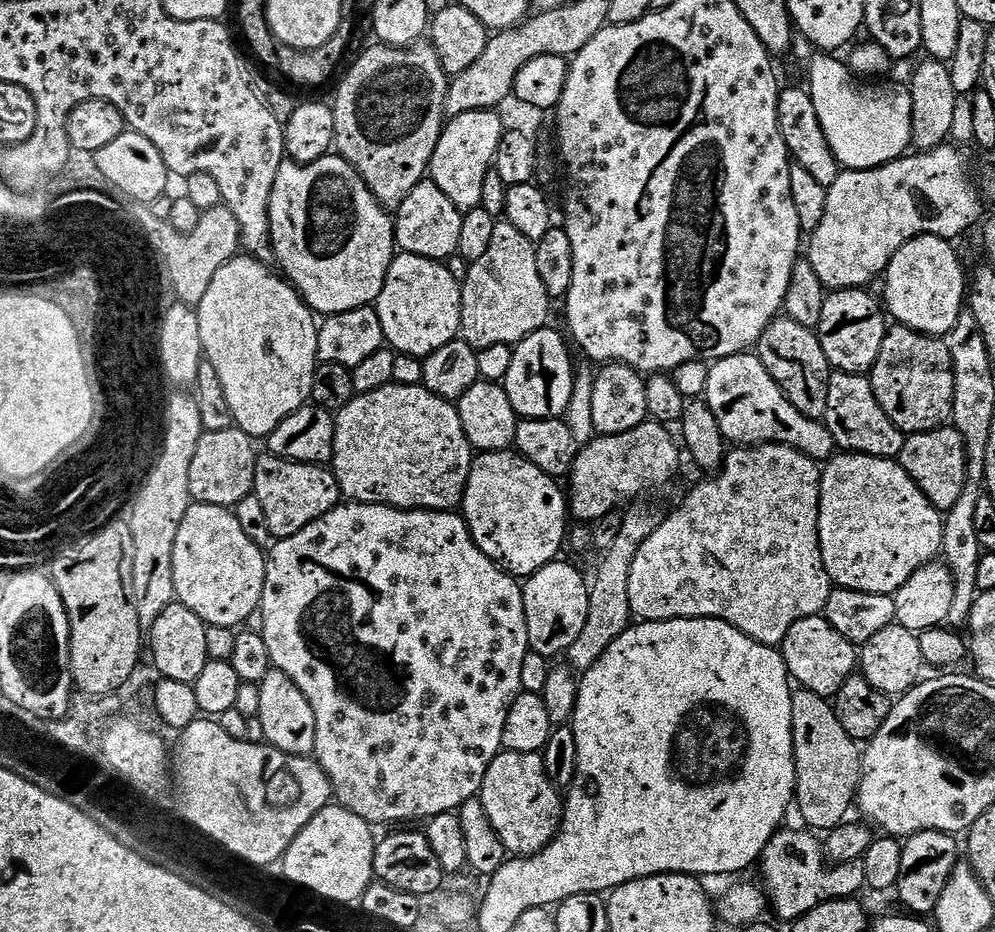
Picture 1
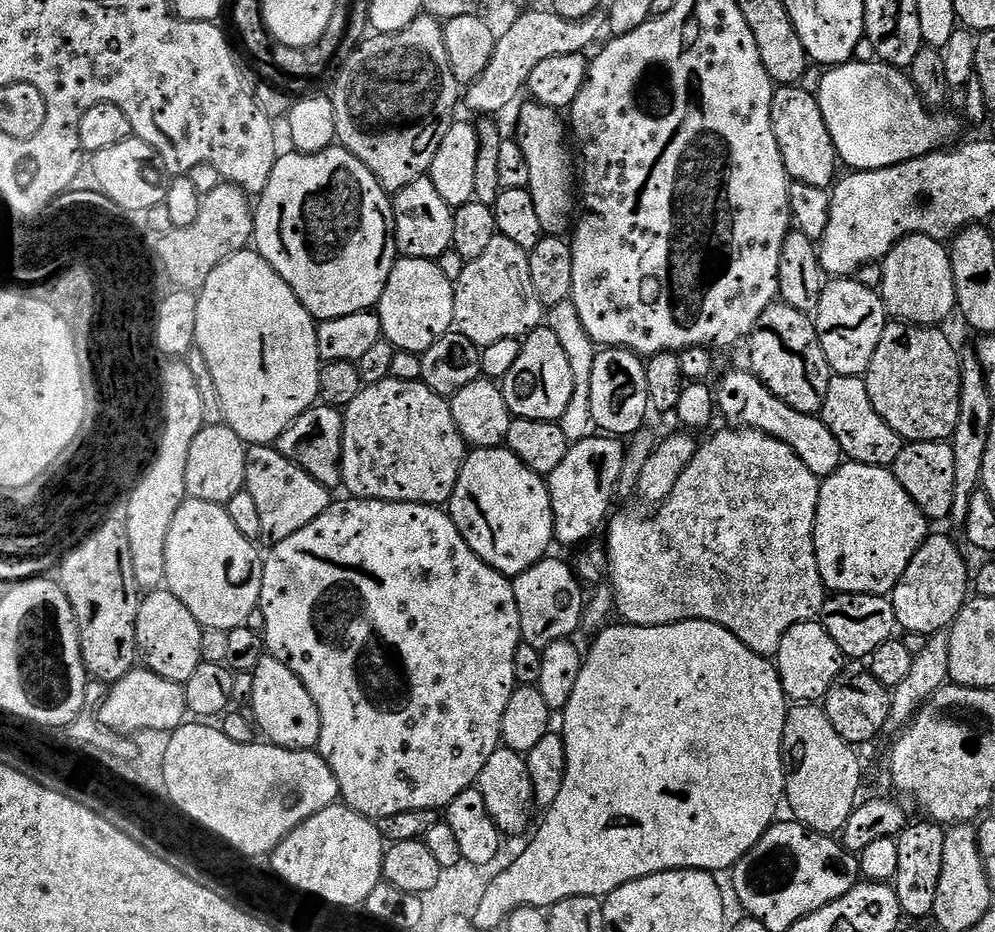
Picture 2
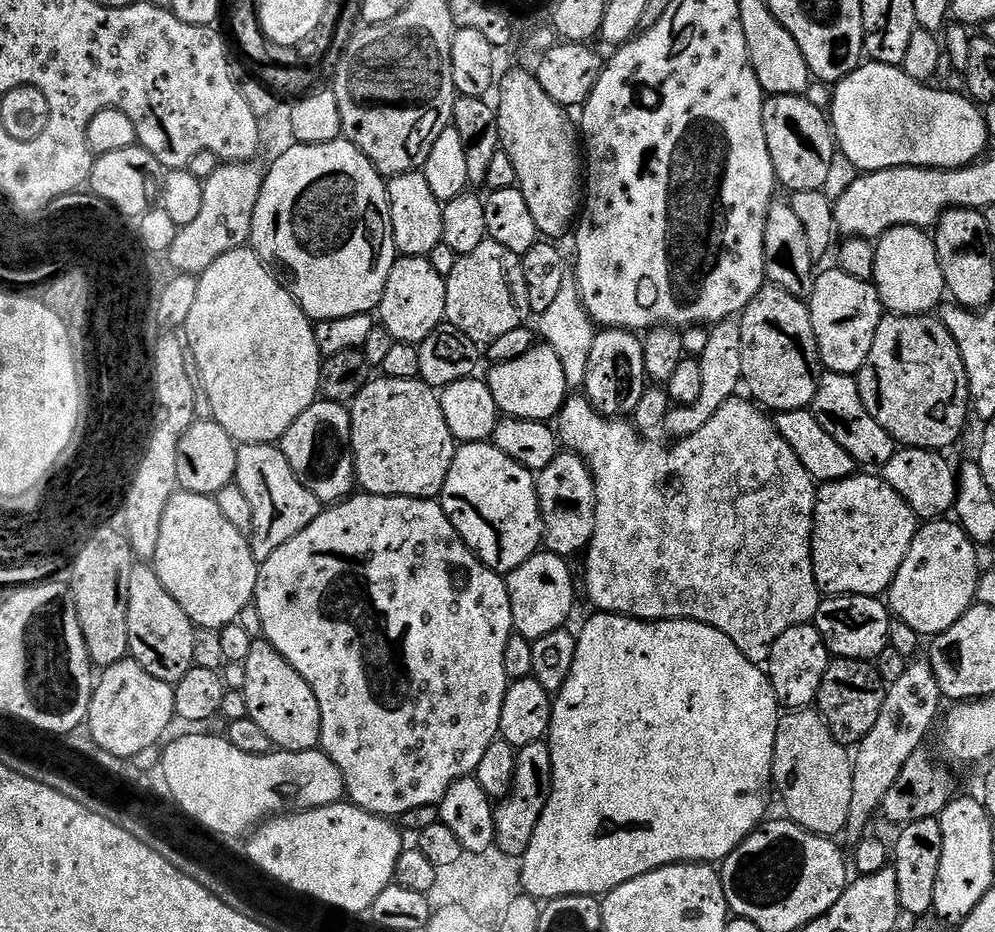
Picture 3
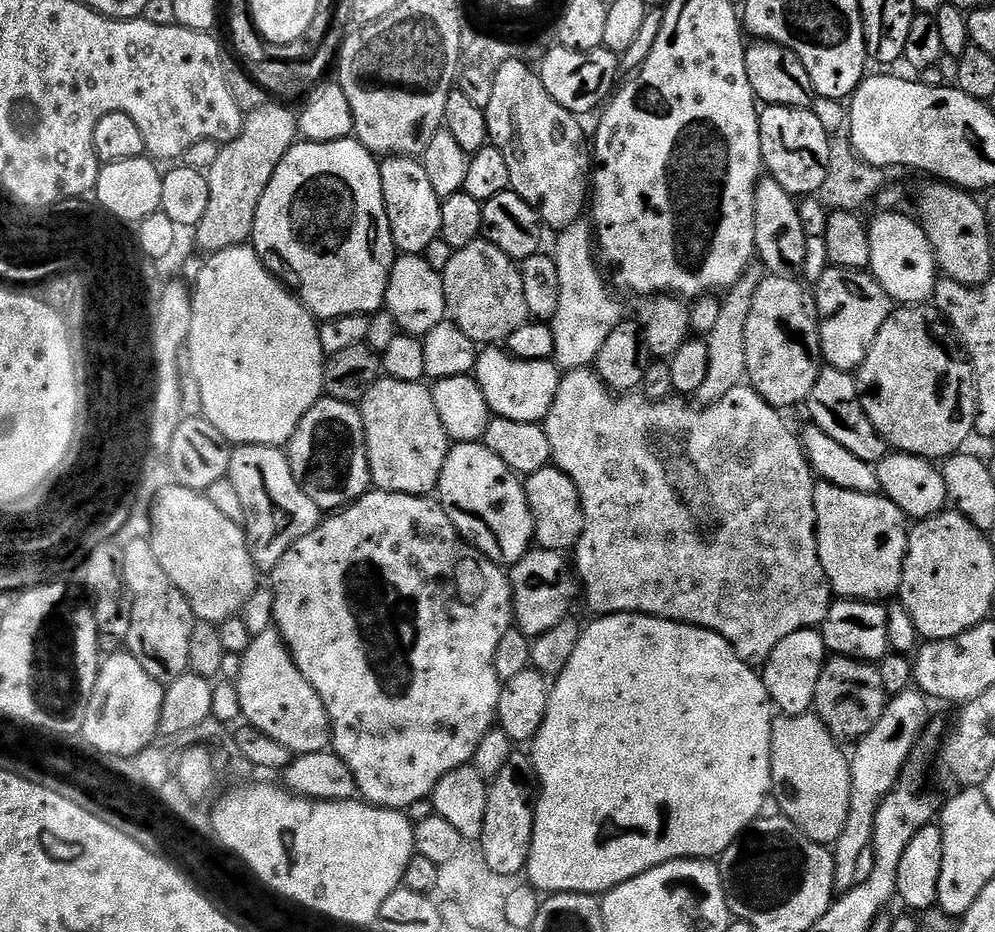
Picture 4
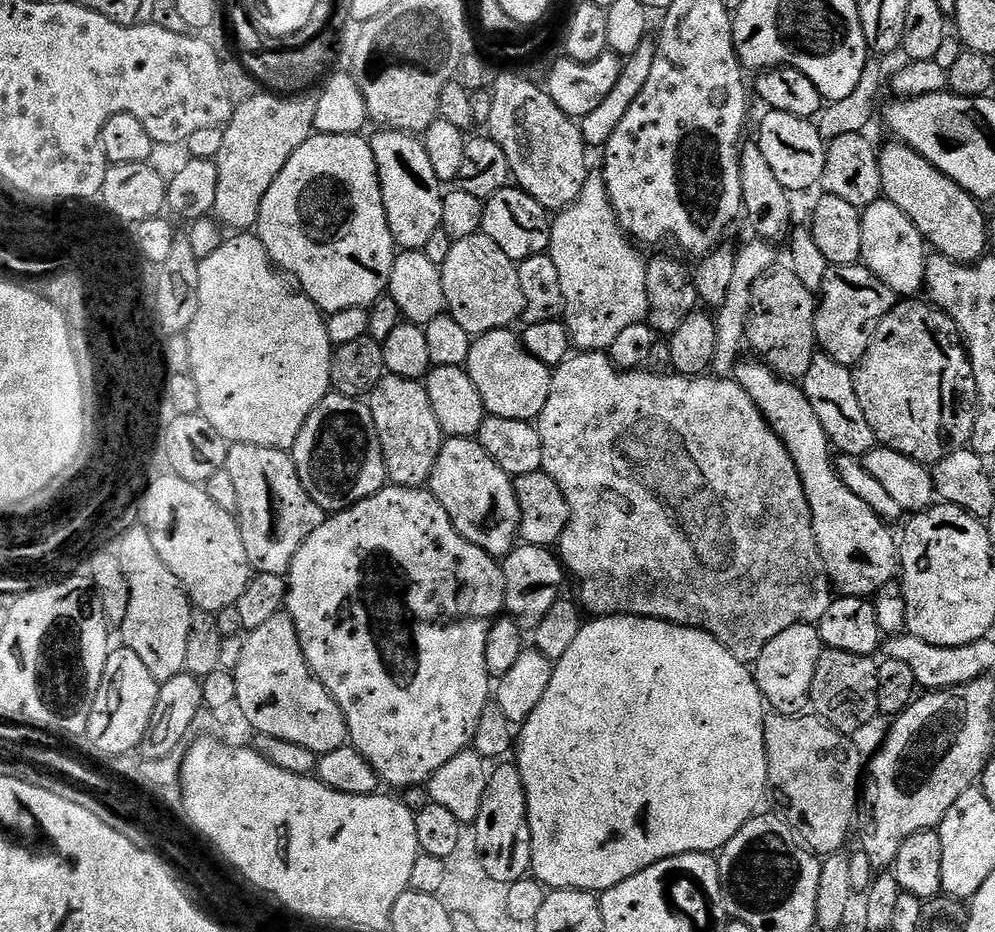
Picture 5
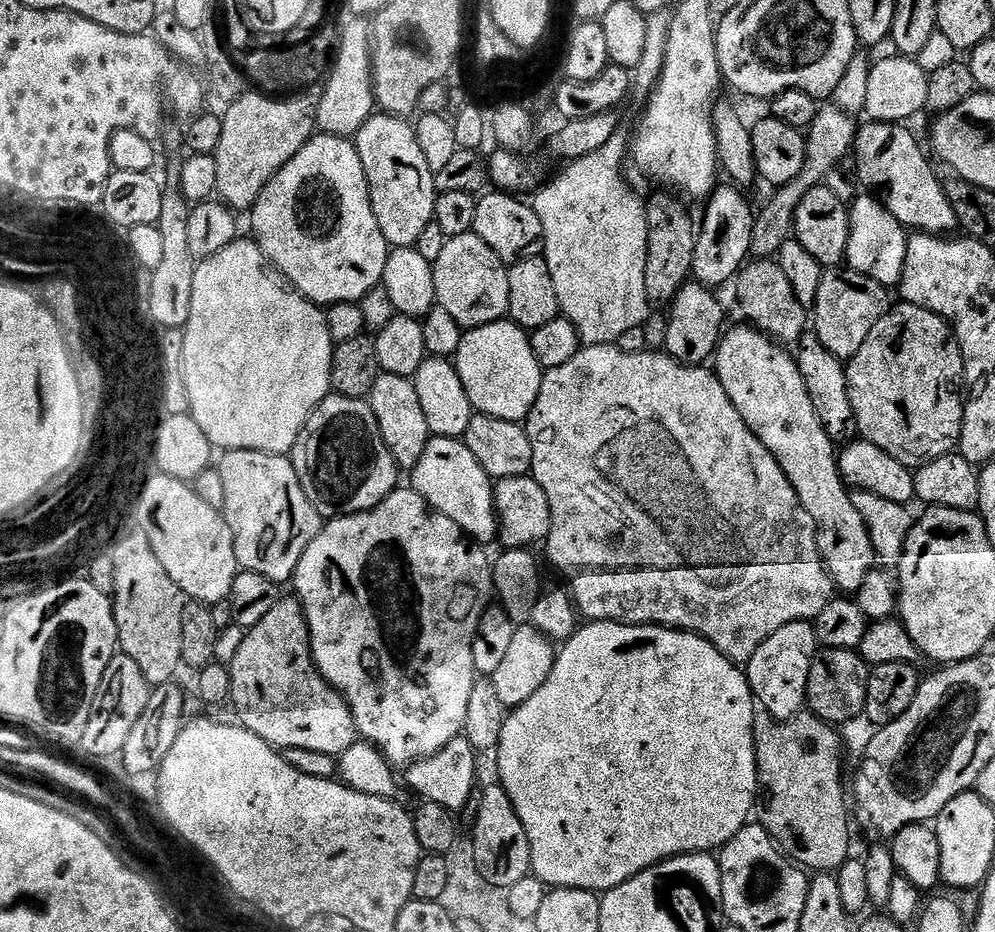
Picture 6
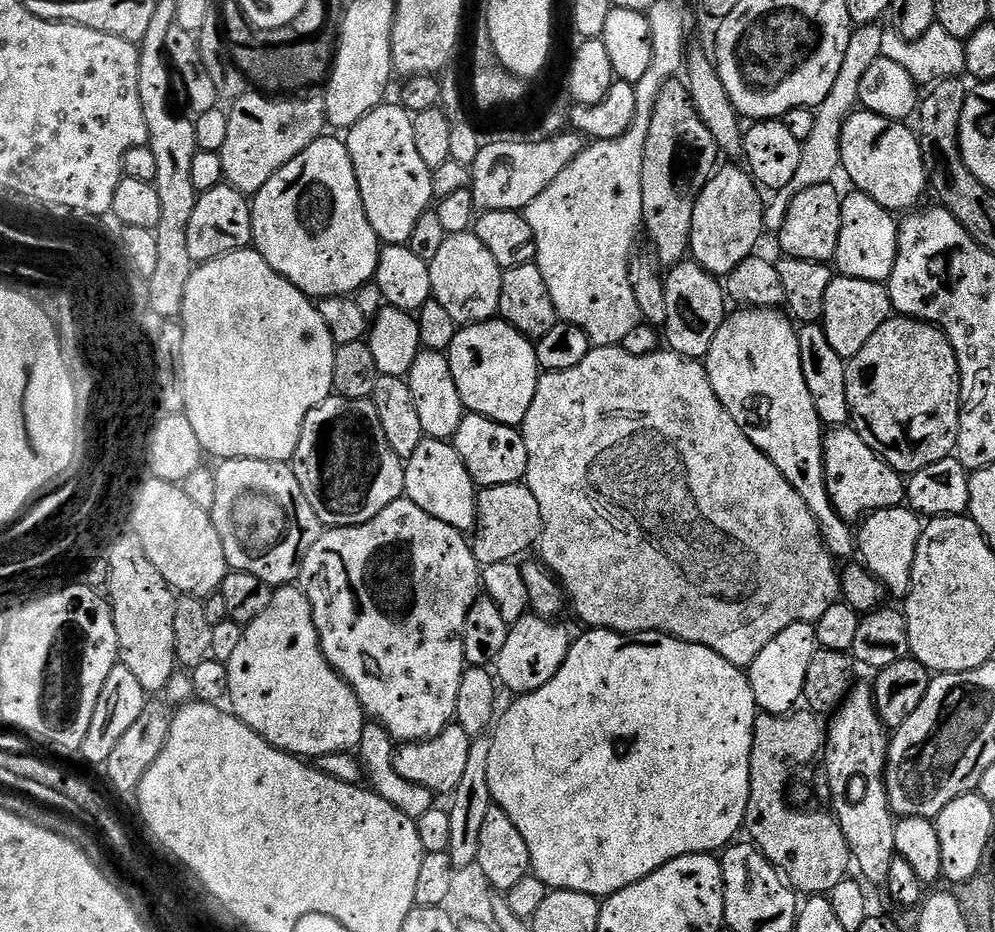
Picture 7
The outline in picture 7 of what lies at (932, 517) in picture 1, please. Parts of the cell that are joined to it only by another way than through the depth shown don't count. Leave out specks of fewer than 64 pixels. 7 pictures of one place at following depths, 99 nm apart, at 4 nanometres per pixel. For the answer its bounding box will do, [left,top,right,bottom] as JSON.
[702,308,857,558]

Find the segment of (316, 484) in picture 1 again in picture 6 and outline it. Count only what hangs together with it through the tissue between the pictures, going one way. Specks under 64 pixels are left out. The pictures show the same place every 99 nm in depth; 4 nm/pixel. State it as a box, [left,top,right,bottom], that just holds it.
[218,448,322,586]

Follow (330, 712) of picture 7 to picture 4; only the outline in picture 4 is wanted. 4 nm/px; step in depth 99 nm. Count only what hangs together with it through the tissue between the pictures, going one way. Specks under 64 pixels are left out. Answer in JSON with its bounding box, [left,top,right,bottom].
[234,627,332,756]

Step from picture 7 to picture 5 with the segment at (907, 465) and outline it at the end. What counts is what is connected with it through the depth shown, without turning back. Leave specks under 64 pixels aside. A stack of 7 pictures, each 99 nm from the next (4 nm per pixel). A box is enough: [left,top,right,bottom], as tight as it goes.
[854,299,976,466]

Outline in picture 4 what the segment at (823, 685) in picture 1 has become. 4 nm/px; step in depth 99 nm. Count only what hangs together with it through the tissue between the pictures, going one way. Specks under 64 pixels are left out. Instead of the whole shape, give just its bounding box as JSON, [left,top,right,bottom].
[762,628,829,716]

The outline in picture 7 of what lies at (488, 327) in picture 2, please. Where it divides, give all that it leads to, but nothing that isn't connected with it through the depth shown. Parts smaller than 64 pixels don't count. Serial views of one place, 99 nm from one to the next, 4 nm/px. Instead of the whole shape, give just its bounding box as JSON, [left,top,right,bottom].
[429,231,504,326]

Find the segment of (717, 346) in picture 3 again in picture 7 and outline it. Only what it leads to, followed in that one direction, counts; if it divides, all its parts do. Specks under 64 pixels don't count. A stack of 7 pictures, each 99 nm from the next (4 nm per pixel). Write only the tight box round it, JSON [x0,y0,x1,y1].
[764,23,885,233]

